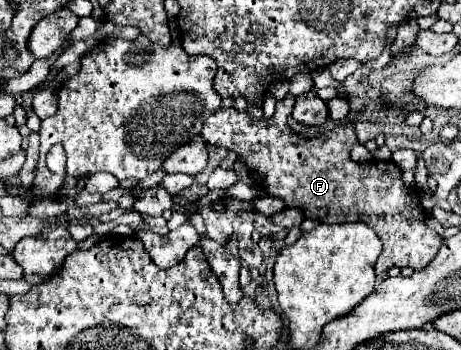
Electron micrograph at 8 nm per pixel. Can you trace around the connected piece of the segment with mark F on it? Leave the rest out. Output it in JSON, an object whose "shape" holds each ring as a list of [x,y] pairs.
{"shape":[[[277,101],[274,117],[270,121],[256,121],[248,111],[236,111],[234,107],[218,109],[218,113],[212,113],[206,119],[202,137],[212,145],[232,149],[238,153],[238,157],[244,157],[248,161],[250,171],[254,171],[260,177],[260,185],[264,185],[270,195],[284,199],[288,207],[302,207],[306,211],[306,219],[318,219],[322,223],[350,223],[350,221],[368,223],[384,243],[382,255],[376,261],[378,275],[382,275],[390,267],[412,267],[412,269],[426,267],[438,253],[442,245],[442,237],[438,237],[432,229],[424,225],[422,207],[410,209],[406,205],[410,191],[406,189],[400,177],[400,167],[392,161],[374,161],[374,159],[368,163],[354,163],[350,159],[350,151],[358,141],[352,123],[346,123],[322,137],[306,141],[288,129],[287,120],[288,117],[280,115],[280,101]]]}

